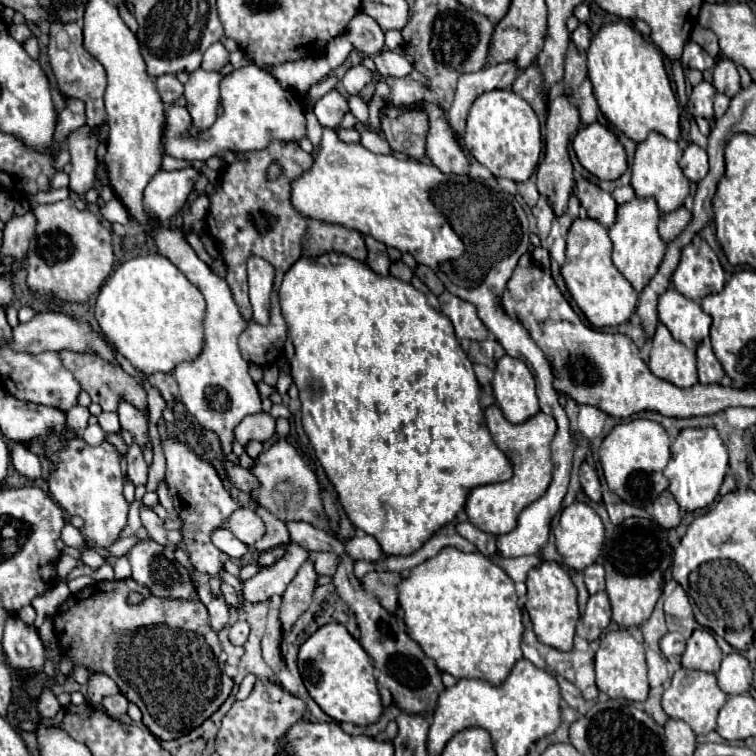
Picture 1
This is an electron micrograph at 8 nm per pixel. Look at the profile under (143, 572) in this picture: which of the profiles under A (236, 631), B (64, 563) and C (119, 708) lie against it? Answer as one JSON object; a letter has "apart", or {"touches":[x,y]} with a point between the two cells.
{"A":"apart","B":"apart","C":"apart"}

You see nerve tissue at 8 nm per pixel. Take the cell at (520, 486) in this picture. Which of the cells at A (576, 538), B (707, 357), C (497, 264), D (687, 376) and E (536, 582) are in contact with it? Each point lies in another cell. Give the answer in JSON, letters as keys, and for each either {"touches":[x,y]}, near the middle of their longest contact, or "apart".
{"A":"apart","B":"apart","C":{"touches":[551,473]},"D":"apart","E":"apart"}

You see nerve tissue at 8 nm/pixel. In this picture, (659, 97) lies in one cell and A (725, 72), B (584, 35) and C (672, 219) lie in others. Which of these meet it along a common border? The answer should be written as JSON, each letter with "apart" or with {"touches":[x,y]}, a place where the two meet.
{"A":"apart","B":{"touches":[589,42]},"C":"apart"}

